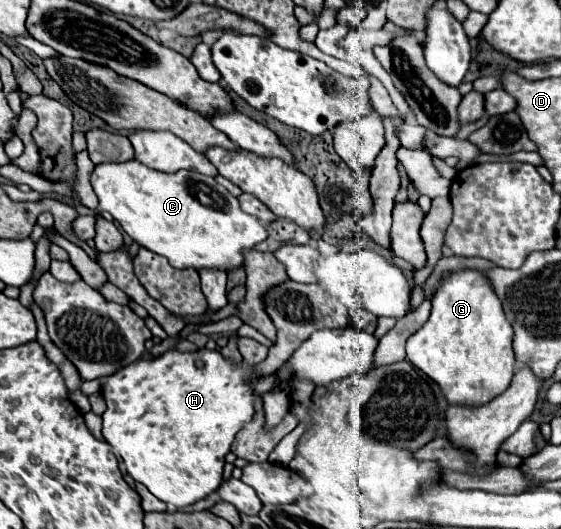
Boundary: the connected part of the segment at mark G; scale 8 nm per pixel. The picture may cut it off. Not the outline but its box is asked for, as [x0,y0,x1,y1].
[407,269,515,405]

